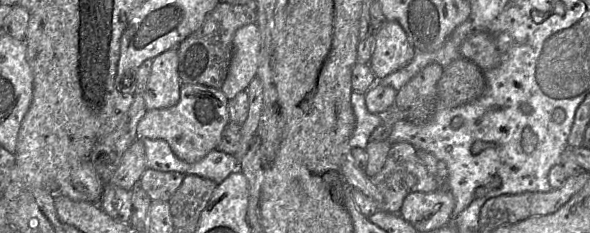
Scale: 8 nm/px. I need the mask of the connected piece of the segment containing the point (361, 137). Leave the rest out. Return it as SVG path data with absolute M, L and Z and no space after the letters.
M352 91L351 105L356 118L356 125L348 142L350 148L365 149L372 132L382 123L380 115L368 111L365 101L365 94Z

